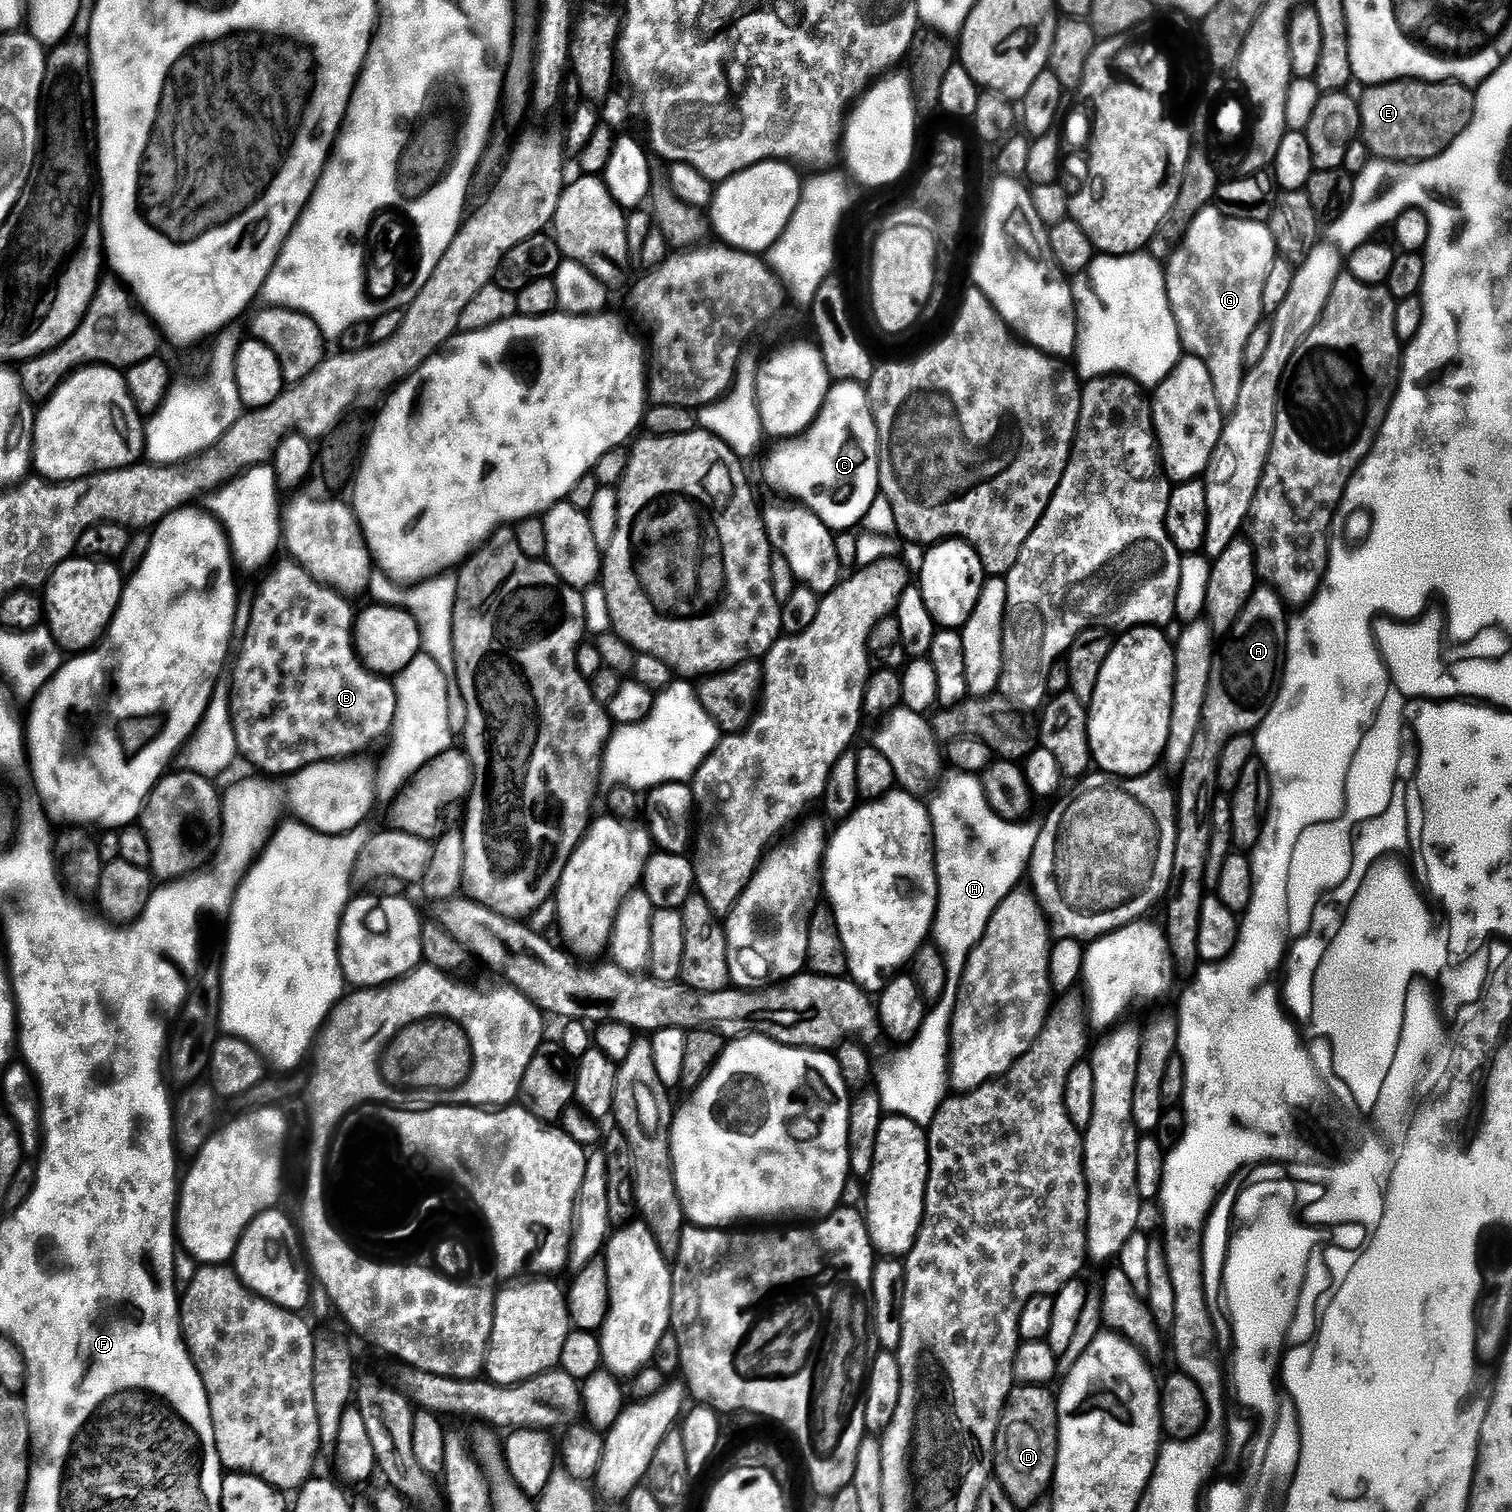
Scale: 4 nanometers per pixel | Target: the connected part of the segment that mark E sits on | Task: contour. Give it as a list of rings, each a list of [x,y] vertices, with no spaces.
[[[1391,80],[1389,84],[1373,84],[1363,89],[1364,97],[1359,97],[1360,106],[1360,130],[1362,139],[1369,153],[1373,157],[1381,160],[1399,160],[1401,162],[1415,162],[1417,160],[1429,160],[1435,156],[1440,156],[1454,142],[1454,138],[1458,138],[1458,134],[1462,134],[1462,130],[1466,130],[1466,126],[1470,126],[1472,115],[1476,109],[1476,94],[1469,85],[1457,84],[1455,82],[1441,82],[1438,80]]]

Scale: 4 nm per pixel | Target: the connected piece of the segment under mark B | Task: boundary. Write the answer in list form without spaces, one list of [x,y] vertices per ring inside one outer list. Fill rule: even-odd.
[[[295,562],[280,564],[260,584],[256,592],[256,601],[252,604],[252,617],[248,620],[248,629],[244,632],[244,645],[240,648],[240,657],[236,660],[236,669],[230,672],[232,681],[232,725],[234,738],[238,742],[238,753],[257,768],[257,773],[272,778],[287,778],[294,772],[301,772],[306,766],[320,764],[323,760],[343,760],[355,757],[362,748],[368,747],[374,740],[384,737],[391,731],[396,717],[396,685],[391,679],[377,676],[365,668],[356,654],[354,643],[354,611],[349,597],[334,591],[326,584],[316,581],[302,565]]]

